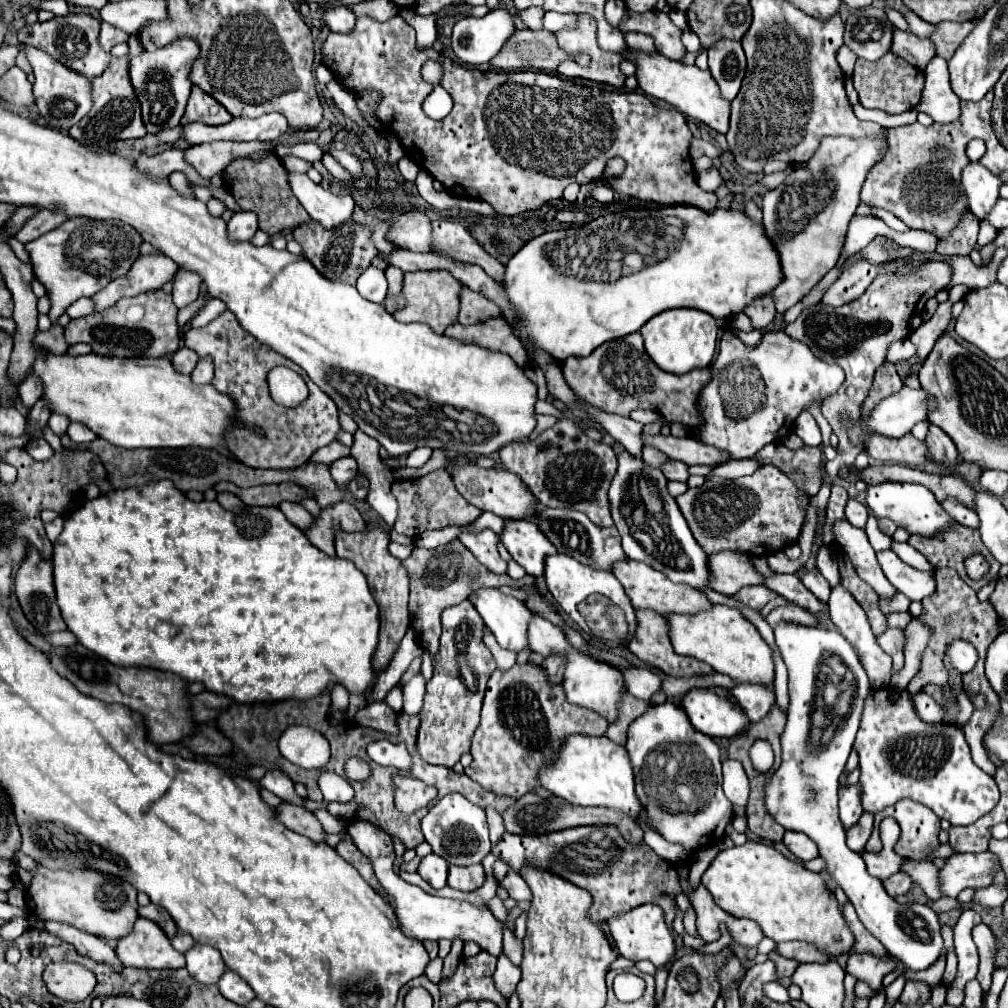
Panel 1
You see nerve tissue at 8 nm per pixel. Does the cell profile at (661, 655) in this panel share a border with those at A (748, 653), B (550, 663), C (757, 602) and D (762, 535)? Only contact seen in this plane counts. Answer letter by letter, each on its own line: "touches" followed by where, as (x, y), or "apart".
A: touches (683, 654)
B: apart
C: apart
D: apart

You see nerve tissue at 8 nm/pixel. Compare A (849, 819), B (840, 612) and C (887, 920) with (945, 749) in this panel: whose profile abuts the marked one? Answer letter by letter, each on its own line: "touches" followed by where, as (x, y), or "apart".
A: touches (860, 796)
B: touches (880, 687)
C: touches (860, 718)

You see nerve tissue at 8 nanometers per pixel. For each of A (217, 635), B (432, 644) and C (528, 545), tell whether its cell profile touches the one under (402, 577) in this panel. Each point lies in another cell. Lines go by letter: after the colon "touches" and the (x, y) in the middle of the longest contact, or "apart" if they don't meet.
A: touches (374, 600)
B: touches (409, 592)
C: apart

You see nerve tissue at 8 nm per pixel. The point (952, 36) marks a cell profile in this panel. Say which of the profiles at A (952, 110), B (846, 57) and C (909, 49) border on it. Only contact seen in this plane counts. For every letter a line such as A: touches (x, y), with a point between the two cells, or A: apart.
A: touches (942, 58)
B: apart
C: touches (934, 45)

